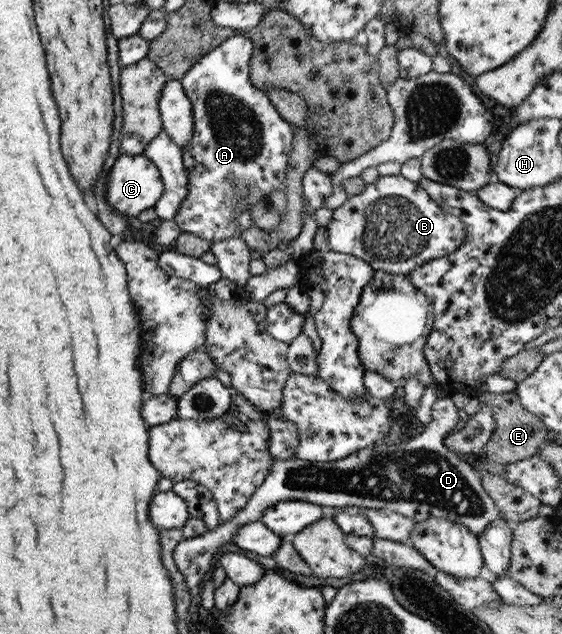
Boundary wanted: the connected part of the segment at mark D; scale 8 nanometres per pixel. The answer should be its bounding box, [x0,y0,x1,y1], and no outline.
[172,397,503,592]

